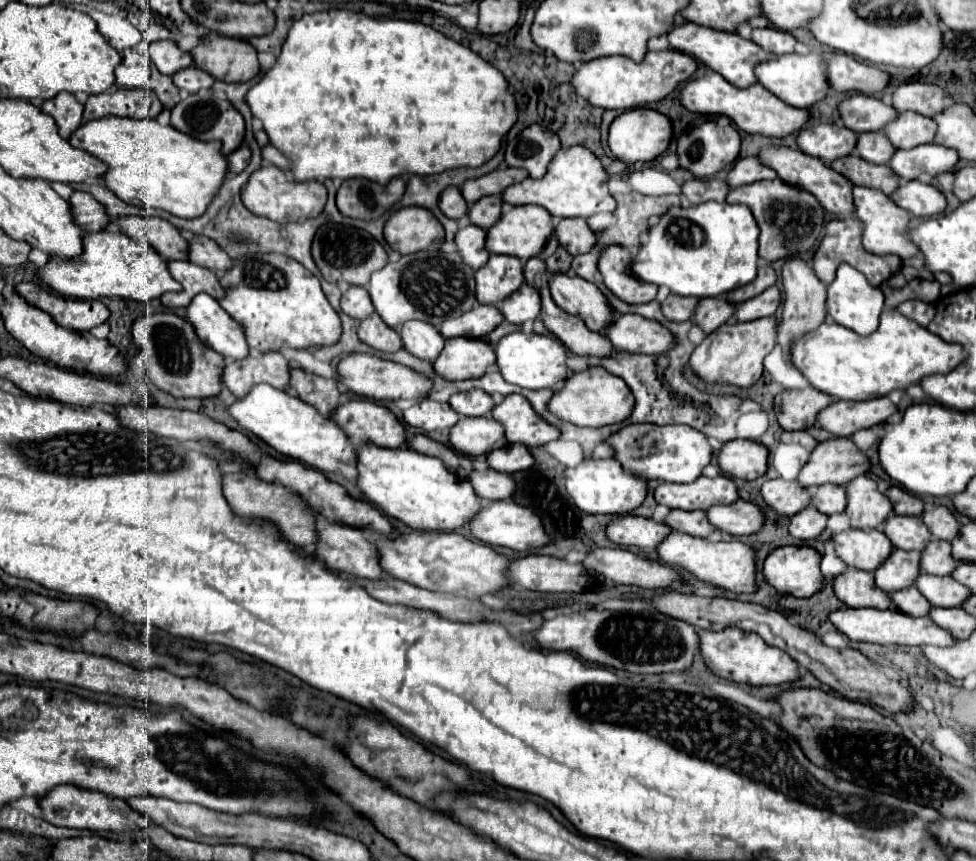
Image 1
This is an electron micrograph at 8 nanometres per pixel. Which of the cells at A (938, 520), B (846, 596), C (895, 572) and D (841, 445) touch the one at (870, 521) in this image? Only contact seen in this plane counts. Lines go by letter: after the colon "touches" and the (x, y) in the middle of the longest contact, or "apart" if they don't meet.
A: apart
B: apart
C: apart
D: touches (856, 477)

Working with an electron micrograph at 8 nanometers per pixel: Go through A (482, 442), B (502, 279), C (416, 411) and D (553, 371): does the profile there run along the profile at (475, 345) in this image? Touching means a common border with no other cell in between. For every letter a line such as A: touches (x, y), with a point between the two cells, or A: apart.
A: apart
B: apart
C: apart
D: touches (493, 352)

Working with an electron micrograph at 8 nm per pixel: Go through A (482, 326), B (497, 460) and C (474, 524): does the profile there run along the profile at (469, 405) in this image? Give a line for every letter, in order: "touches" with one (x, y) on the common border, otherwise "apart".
A: apart
B: apart
C: apart

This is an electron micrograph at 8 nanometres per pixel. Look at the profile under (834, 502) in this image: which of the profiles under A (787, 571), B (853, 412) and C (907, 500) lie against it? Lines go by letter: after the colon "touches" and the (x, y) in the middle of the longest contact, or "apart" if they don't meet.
A: apart
B: apart
C: apart

